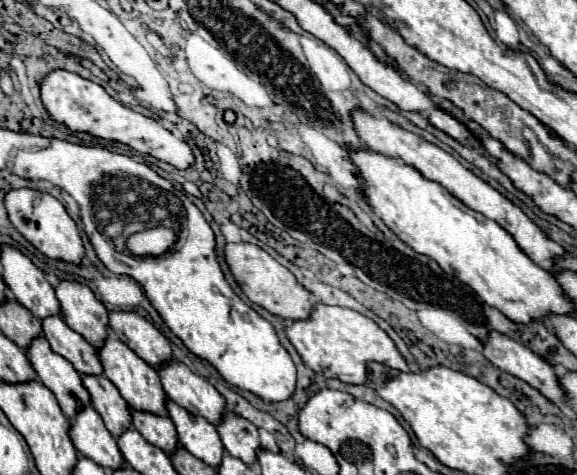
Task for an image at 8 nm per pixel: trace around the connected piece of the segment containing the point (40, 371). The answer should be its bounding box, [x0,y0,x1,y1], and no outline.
[24,336,90,418]

